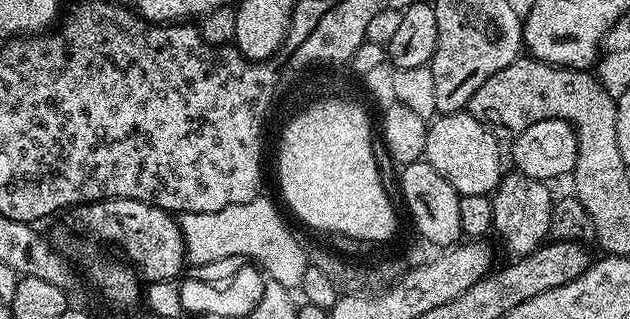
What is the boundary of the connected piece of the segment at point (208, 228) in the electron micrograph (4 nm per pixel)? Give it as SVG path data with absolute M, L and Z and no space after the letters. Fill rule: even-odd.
M260 195L255 201L224 207L224 211L181 214L182 238L186 244L186 256L191 266L203 265L225 257L240 257L259 261L266 268L266 277L294 291L301 286L308 264L308 253L302 250L292 230L286 226L278 209Z

